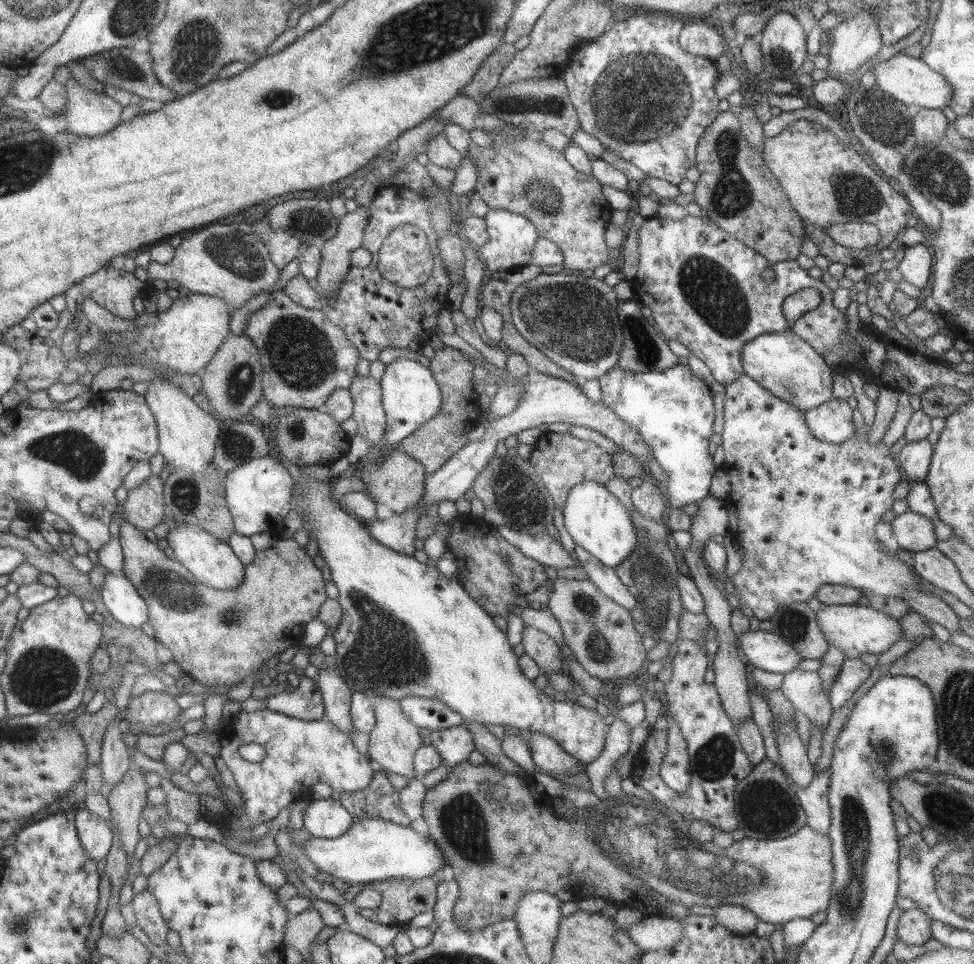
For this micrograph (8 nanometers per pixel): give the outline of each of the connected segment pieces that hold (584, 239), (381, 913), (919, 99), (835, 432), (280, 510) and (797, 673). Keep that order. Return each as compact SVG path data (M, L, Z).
M491 130L486 132L486 134L492 142L490 147L481 147L471 142L465 153L468 153L468 156L470 156L470 160L472 160L472 163L474 164L477 175L477 180L474 184L474 192L479 194L479 198L485 202L488 208L508 210L509 212L514 212L515 214L527 218L527 220L529 220L529 222L536 228L539 237L546 238L547 240L551 239L561 249L563 266L565 268L570 268L574 272L581 273L584 270L595 270L597 266L603 266L606 262L610 262L610 258L614 255L612 255L612 251L605 245L605 241L603 241L603 232L605 232L606 225L610 222L609 219L612 208L609 206L605 195L602 193L602 186L594 179L594 177L590 177L589 175L575 170L569 162L567 162L562 151L557 151L557 149L545 145L537 135L532 137L527 132L524 132L527 137L516 136L509 139L505 136L501 136L499 132L491 132Z
M439 871L435 872L433 876L427 876L427 878L421 878L421 880L395 880L395 878L391 878L383 880L383 882L356 883L355 885L349 885L349 888L342 892L342 897L347 902L352 902L355 894L359 891L364 889L375 890L381 895L380 904L373 909L359 908L358 913L363 918L372 920L377 924L402 926L417 913L432 910L436 901L436 887L442 881L444 881L443 874Z
M903 52L895 53L888 60L872 66L876 88L886 92L899 102L914 108L941 109L946 106L951 96L951 89L946 78L931 70L920 58L911 58Z
M827 400L805 411L804 419L810 433L826 443L841 444L854 433L851 408L846 400Z
M268 455L239 464L226 476L223 484L225 504L232 516L233 530L243 536L269 533L275 524L281 524L281 520L292 508L290 497L294 482L286 466Z
M794 669L784 674L780 691L822 733L831 712L827 694L822 691L816 671Z

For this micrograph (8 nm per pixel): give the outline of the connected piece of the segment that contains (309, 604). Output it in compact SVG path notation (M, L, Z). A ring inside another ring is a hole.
M119 519L119 536L117 539L120 542L124 558L122 572L126 575L127 580L129 580L129 582L136 588L139 596L141 596L147 604L149 620L146 622L153 629L154 638L161 642L165 648L170 650L173 662L177 662L177 666L181 668L185 676L190 677L194 681L197 680L197 682L202 685L225 686L228 690L230 687L239 684L245 676L249 676L249 674L256 672L256 670L262 670L263 664L265 664L266 660L279 655L283 650L289 648L289 646L300 642L304 626L307 622L316 618L321 603L326 599L325 589L323 589L325 586L323 576L321 576L321 572L315 567L315 565L313 565L313 552L310 549L299 547L291 537L287 539L277 539L270 547L256 550L250 563L244 565L243 580L236 587L233 587L232 589L216 589L197 582L197 579L180 562L169 559L167 556L163 555L163 551L160 550L156 544L151 543L146 539L142 531L140 531L135 525L128 523L125 519Z

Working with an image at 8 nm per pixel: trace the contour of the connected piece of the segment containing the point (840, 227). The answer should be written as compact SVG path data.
M833 223L824 231L833 242L854 251L875 246L880 241L878 228L869 223Z

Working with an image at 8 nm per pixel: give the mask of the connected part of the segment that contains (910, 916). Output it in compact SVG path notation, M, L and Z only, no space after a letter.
M917 907L904 910L898 918L896 940L913 946L923 945L932 938L931 923L932 919Z

